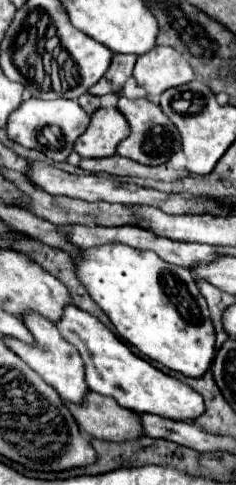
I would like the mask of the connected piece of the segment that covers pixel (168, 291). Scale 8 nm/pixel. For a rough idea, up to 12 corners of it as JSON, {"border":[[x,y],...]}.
{"border":[[83,250],[77,276],[141,354],[189,378],[215,356],[191,272]]}

